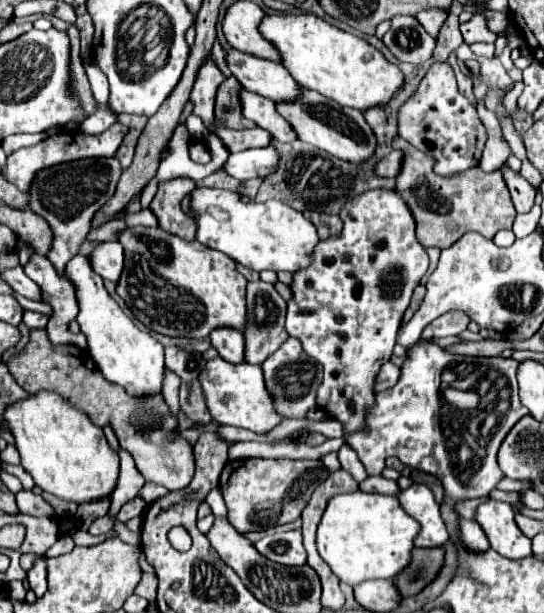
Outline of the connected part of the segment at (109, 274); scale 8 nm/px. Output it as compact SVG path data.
M106 241L90 253L90 263L94 273L98 273L102 279L118 283L124 267L124 249L118 241Z

